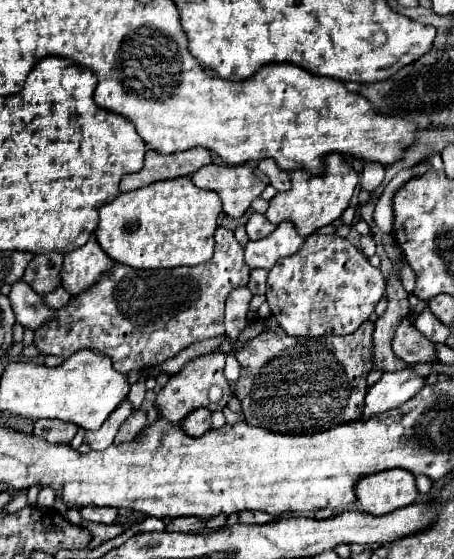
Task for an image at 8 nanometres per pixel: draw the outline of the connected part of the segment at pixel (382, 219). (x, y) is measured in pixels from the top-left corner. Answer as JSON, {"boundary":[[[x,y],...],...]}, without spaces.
{"boundary":[[[403,169],[397,173],[397,177],[393,177],[385,185],[385,191],[383,191],[381,199],[377,201],[375,213],[373,213],[373,219],[375,219],[377,227],[381,229],[381,233],[391,233],[391,229],[393,229],[393,193],[401,185],[405,185],[411,177],[413,177],[413,169]]]}

